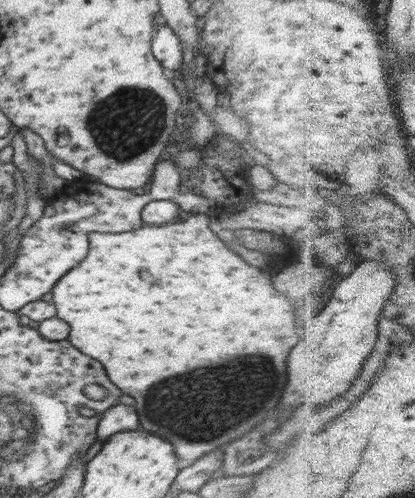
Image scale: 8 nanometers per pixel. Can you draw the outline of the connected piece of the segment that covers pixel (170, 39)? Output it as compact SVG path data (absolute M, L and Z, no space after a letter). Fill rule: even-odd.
M168 25L158 26L156 29L151 42L152 54L161 62L164 68L170 68L170 70L178 73L183 61L183 45Z

